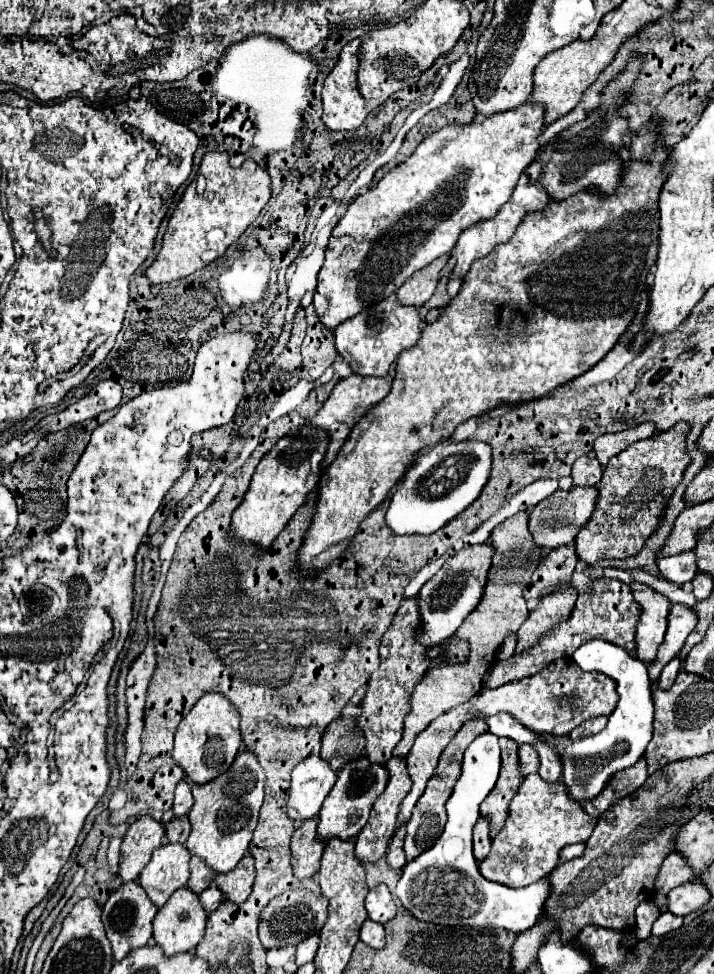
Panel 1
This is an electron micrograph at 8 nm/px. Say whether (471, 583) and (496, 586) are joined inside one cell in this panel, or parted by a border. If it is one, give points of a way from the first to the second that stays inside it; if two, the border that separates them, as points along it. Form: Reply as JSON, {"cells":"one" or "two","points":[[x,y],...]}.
{"cells":"two","points":[[463,622],[475,610],[477,604],[480,604],[481,598],[484,596],[488,571],[494,552],[494,548],[489,546]]}

